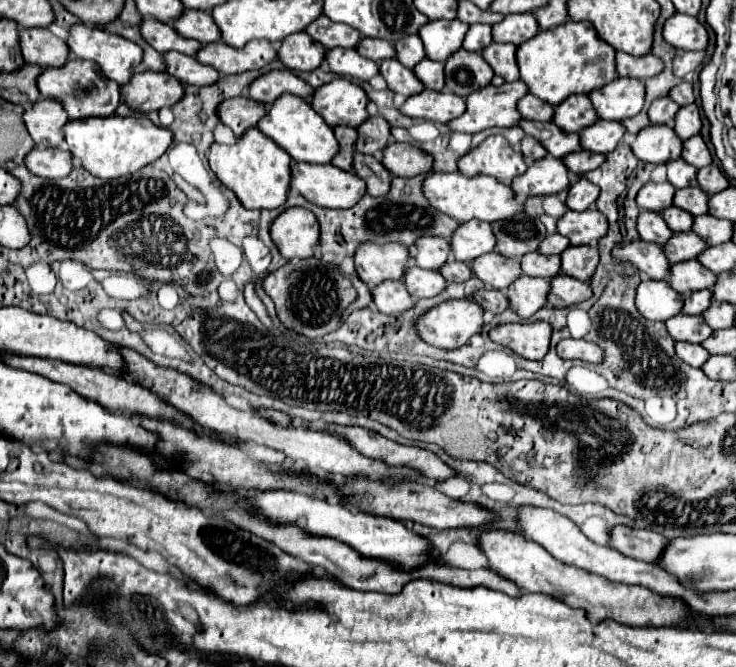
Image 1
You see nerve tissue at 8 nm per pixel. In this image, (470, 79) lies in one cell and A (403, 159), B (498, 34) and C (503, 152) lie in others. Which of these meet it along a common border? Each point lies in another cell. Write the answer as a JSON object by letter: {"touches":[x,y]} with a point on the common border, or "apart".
{"A":"apart","B":"apart","C":"apart"}

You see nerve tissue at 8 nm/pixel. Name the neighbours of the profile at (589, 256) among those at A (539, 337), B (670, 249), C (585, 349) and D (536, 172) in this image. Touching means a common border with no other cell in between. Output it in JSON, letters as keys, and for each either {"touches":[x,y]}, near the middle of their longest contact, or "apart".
{"A":"apart","B":"apart","C":"apart","D":"apart"}

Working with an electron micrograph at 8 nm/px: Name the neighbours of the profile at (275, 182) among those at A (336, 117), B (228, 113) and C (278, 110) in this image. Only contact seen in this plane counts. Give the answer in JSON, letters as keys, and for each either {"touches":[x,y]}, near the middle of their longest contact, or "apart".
{"A":"apart","B":{"touches":[246,130]},"C":{"touches":[275,143]}}

